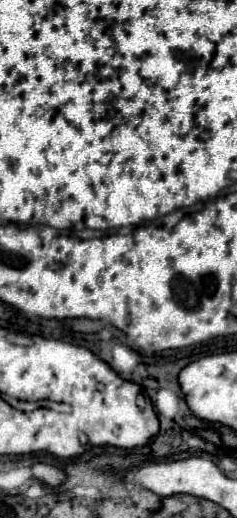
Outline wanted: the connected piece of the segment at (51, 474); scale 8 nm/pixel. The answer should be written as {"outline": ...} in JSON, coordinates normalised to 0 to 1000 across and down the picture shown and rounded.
{"outline":[[[152,894],[135,898],[135,921],[177,929],[203,940],[245,940],[278,929],[278,913],[236,902],[236,898],[203,898],[203,894]]]}

